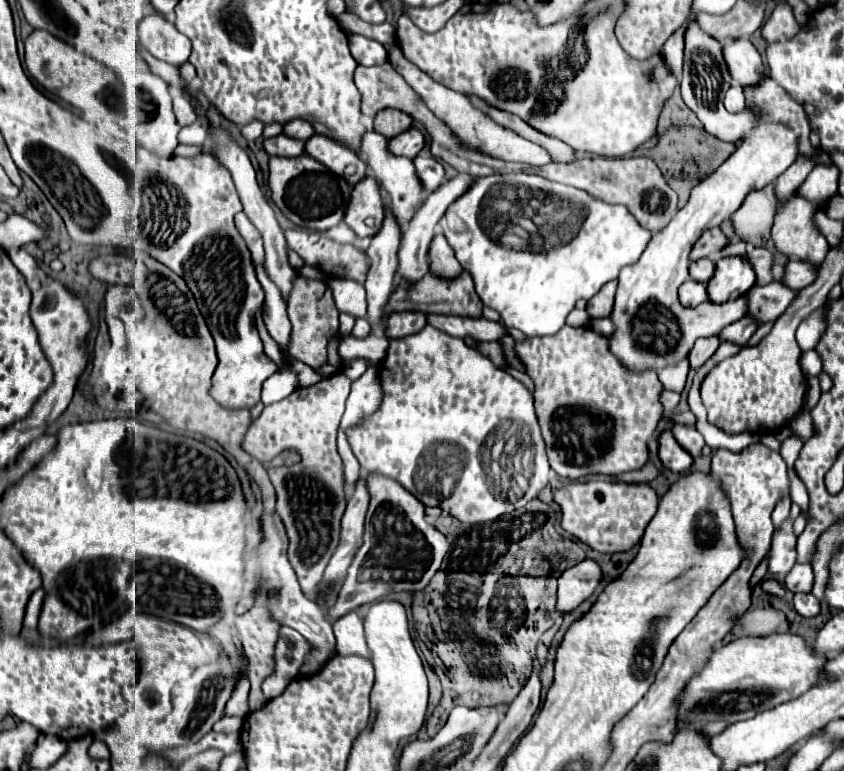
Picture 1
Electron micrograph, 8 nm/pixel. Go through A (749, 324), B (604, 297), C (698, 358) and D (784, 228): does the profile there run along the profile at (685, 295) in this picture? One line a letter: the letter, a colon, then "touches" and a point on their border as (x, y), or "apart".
A: apart
B: apart
C: apart
D: apart

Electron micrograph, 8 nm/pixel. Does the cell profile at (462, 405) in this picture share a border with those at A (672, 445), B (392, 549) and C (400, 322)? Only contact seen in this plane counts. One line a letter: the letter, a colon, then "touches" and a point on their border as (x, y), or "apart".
A: apart
B: touches (399, 484)
C: touches (408, 334)

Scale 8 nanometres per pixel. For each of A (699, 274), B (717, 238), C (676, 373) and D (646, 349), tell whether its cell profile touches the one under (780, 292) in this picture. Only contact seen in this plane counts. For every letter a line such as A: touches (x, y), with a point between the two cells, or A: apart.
A: apart
B: apart
C: apart
D: touches (747, 303)

